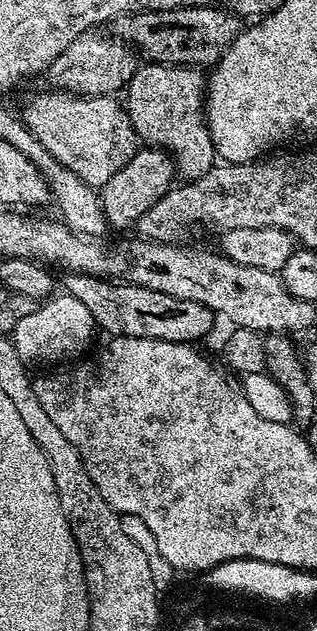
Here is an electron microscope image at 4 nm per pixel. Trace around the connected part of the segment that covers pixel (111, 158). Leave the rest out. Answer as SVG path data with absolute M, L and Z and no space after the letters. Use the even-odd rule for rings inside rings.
M51 88L47 90L48 94L35 94L27 103L23 106L23 113L21 113L21 119L24 125L27 126L28 131L41 142L42 147L50 153L51 156L55 156L56 160L69 169L70 172L75 172L85 184L94 188L102 188L102 186L109 181L113 175L117 172L121 172L121 168L125 168L125 164L129 164L129 160L135 154L137 149L137 135L135 129L131 126L131 123L127 121L127 111L122 101L117 101L114 97L83 97L80 94L68 93L65 89Z

